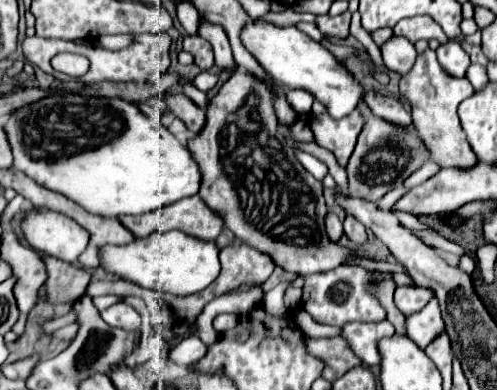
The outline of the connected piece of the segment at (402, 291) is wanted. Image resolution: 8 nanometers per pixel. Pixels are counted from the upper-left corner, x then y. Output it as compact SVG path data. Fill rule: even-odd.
M397 287L395 303L403 315L411 315L413 311L421 311L429 299L433 299L433 291L425 287Z

